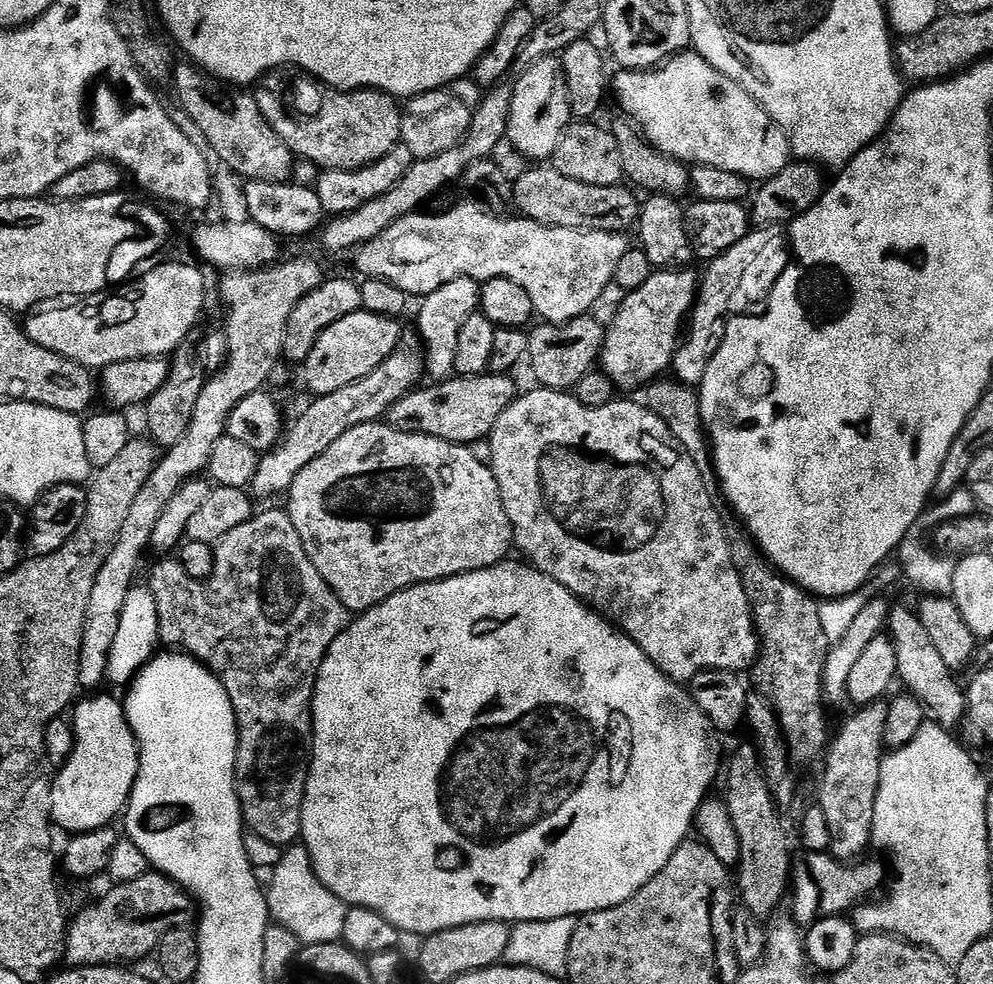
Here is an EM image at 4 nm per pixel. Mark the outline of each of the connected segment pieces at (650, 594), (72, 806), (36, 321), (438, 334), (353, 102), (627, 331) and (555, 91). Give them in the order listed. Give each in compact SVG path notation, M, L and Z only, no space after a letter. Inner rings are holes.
M533 387L533 392L517 395L514 403L502 410L502 418L494 422L494 430L490 437L492 443L492 460L490 467L498 482L498 490L502 494L502 502L512 525L512 538L515 547L531 567L542 574L554 578L566 590L584 601L589 608L600 613L605 620L616 625L624 635L633 642L654 662L654 666L663 676L684 686L698 674L709 670L726 670L737 674L751 669L760 655L760 638L752 623L752 607L746 598L746 590L742 586L742 578L738 578L738 570L734 570L734 562L730 558L728 535L724 529L724 520L712 501L713 493L704 484L698 466L694 466L694 458L686 454L682 442L674 438L672 431L660 421L643 403L617 398L611 404L591 408L582 406L575 395L564 390Z
M100 694L89 695L92 696L89 700L81 699L75 705L76 745L68 761L57 771L60 773L55 773L52 782L52 823L57 829L65 828L68 834L93 832L99 828L109 827L113 823L112 819L127 809L134 782L140 773L140 743L128 725L123 703L119 699L116 701L112 696L96 695Z
M160 264L153 272L147 272L131 283L125 282L111 290L77 299L69 303L72 304L69 308L48 306L29 315L26 323L28 336L38 342L38 346L46 346L46 350L54 350L54 354L62 354L62 358L70 358L93 370L103 370L111 364L127 360L167 357L175 353L187 341L184 339L191 334L192 327L199 322L204 312L204 276L192 264Z
M454 278L454 282L446 282L438 290L423 297L420 308L420 328L418 335L424 341L426 353L426 372L433 381L447 380L455 373L456 355L458 354L458 334L466 318L474 314L480 307L481 281L470 278Z
M303 70L269 74L255 85L258 110L276 131L278 138L301 160L309 160L321 170L358 170L386 158L402 143L402 104L399 99L372 88L342 92L322 86ZM288 75L289 76L284 76Z
M691 267L681 268L679 270L656 270L653 271L650 278L646 278L646 282L642 286L638 286L638 290L627 293L623 297L624 301L620 304L620 309L612 316L612 321L607 321L606 331L604 333L604 345L600 351L600 358L598 361L599 367L615 382L617 389L624 390L624 388L643 389L645 386L653 383L657 378L663 377L665 373L672 367L672 359L676 353L677 348L680 347L682 333L686 328L686 321L692 311L692 305L696 302L696 294L698 291L698 276L697 273L692 273Z
M559 55L542 58L519 73L518 79L512 89L507 143L512 143L526 159L532 160L528 162L551 161L562 134L574 120L563 59Z

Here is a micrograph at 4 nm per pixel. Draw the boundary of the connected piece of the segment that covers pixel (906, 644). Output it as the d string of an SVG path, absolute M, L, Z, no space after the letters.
M908 608L891 609L888 617L887 631L890 639L896 646L896 657L898 658L897 677L902 681L909 693L915 695L916 699L924 705L930 713L931 719L949 730L956 730L956 727L966 720L968 710L968 698L962 684L955 680L953 669L942 662L938 650L931 640L926 626L922 626L919 615Z

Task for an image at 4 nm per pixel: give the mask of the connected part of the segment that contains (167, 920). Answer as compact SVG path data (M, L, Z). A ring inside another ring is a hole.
M149 870L142 878L125 884L113 883L112 889L97 904L88 904L68 925L66 960L69 965L114 964L140 960L157 951L162 934L170 928L193 923L198 909L182 885L169 876Z

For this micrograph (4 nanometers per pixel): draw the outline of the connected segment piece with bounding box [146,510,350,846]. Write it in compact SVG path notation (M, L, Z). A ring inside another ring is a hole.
M257 511L242 526L230 530L226 538L222 538L220 543L215 545L216 565L214 574L209 580L195 580L182 570L179 559L160 558L152 568L152 577L146 580L147 587L152 589L154 600L158 602L158 630L160 631L160 644L171 646L176 650L183 650L191 654L207 666L211 672L222 682L230 702L234 706L236 715L236 725L238 726L238 754L236 755L236 793L240 796L240 809L244 815L244 823L248 832L258 834L258 838L266 838L266 842L274 842L281 846L292 846L301 839L300 819L302 818L302 802L304 801L304 791L308 781L308 766L312 763L312 699L316 693L316 679L320 673L322 662L334 646L334 642L350 623L350 613L348 608L340 599L338 594L318 574L314 562L306 554L302 546L302 538L294 526L294 522L289 518L287 511L280 512L260 512Z

